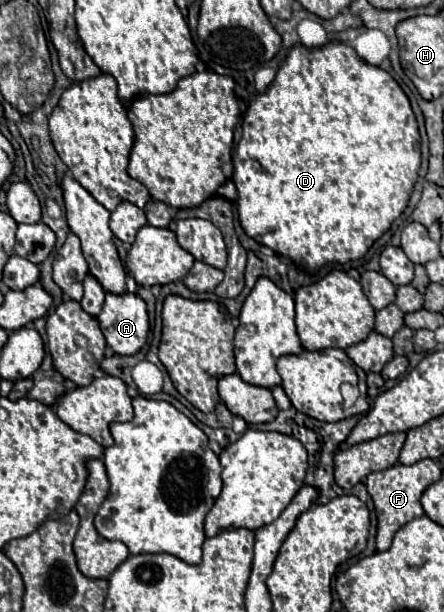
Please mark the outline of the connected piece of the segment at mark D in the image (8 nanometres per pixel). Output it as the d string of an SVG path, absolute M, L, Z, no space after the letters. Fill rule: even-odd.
M329 43L323 49L305 49L295 45L287 55L285 67L277 71L275 81L269 85L267 91L259 93L243 119L243 137L237 145L237 153L233 157L233 183L237 187L237 213L239 223L245 233L255 239L257 243L273 249L277 255L291 259L297 267L307 269L307 273L317 273L323 265L339 263L345 265L349 261L361 259L371 245L391 227L391 223L405 211L413 187L417 183L417 173L421 167L421 139L415 115L411 111L407 95L401 91L397 81L383 69L365 63L357 57L357 53L343 43Z

